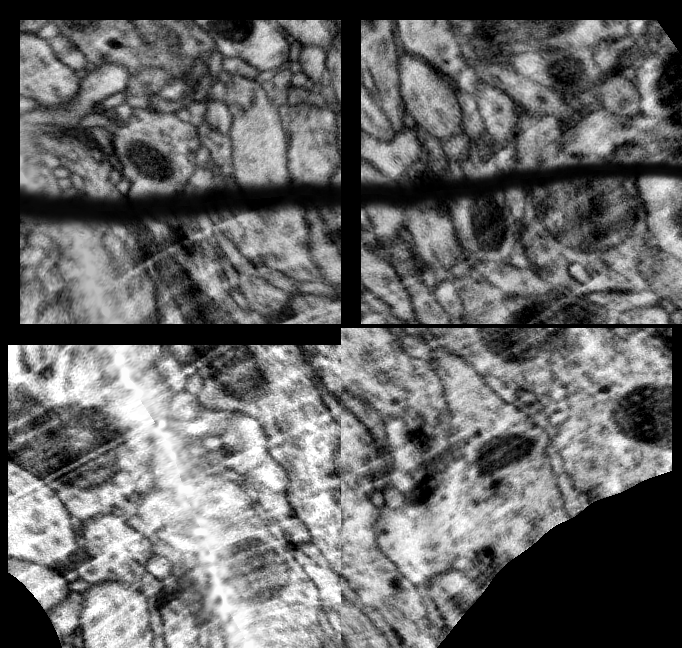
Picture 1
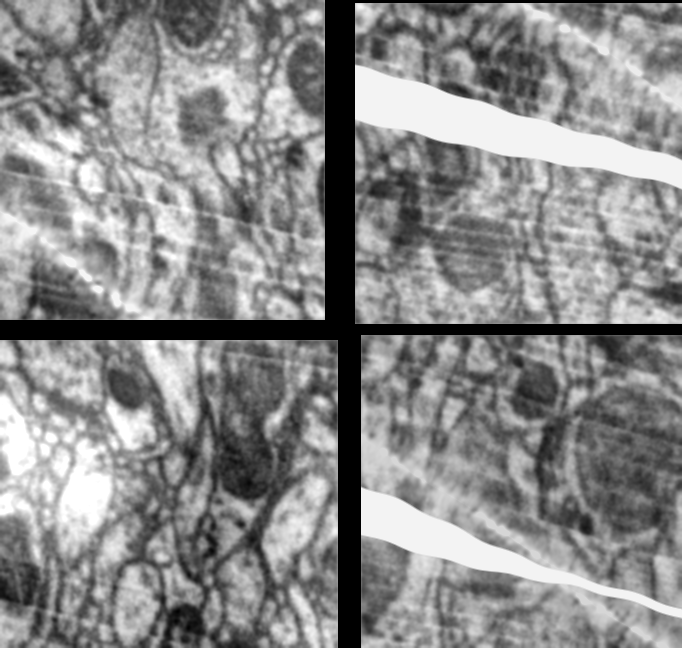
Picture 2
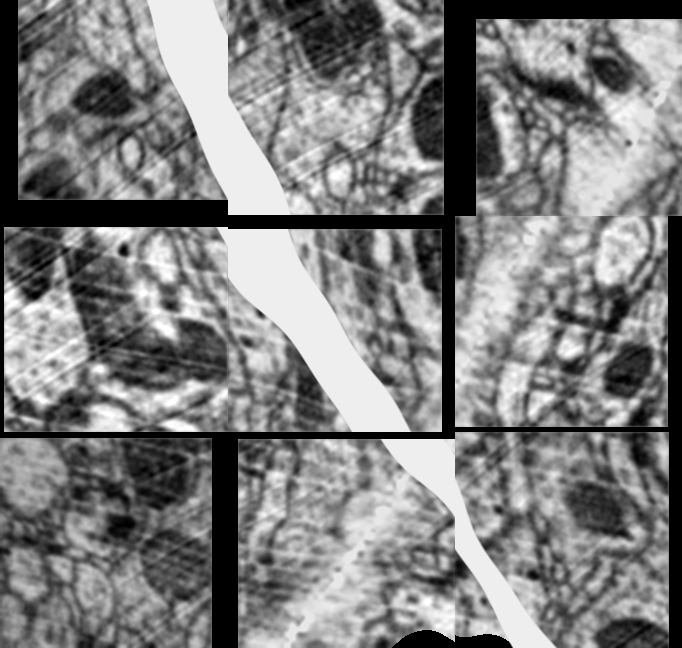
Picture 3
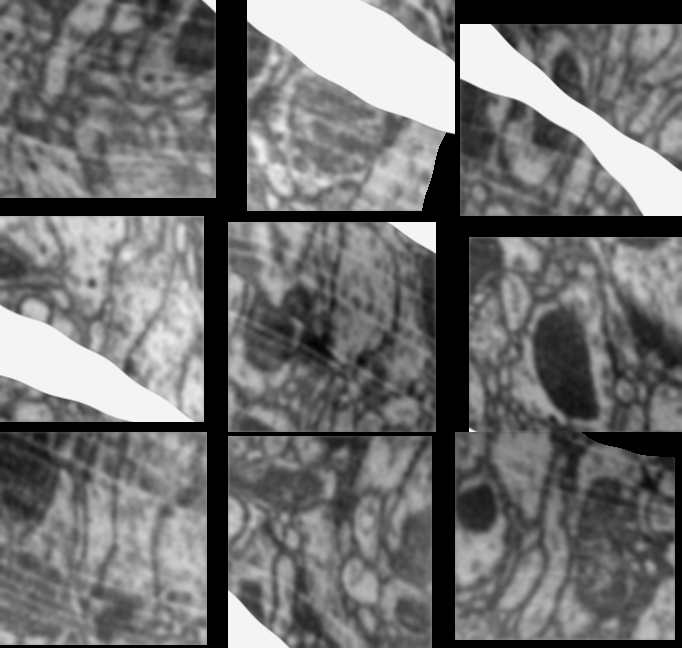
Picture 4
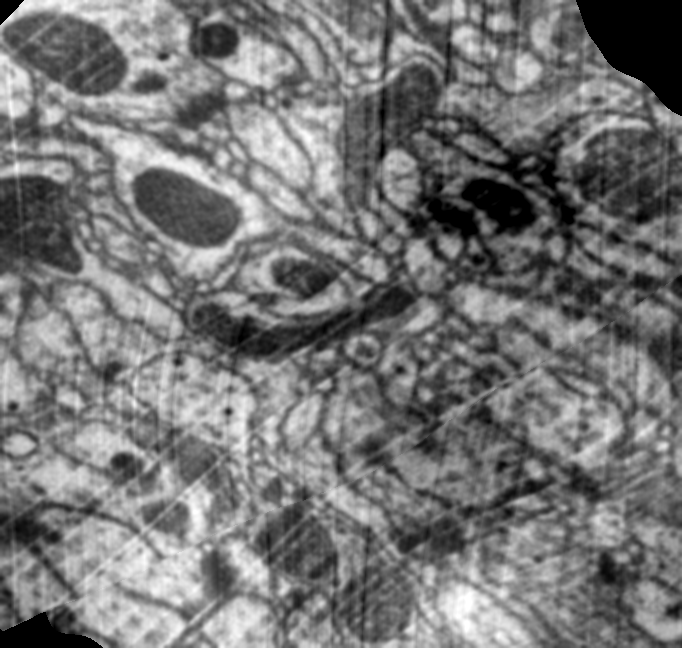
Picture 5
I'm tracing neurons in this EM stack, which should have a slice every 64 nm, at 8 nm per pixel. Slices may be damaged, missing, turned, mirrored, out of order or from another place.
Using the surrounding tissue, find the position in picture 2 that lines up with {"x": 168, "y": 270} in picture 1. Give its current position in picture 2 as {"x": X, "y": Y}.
{"x": 210, "y": 230}

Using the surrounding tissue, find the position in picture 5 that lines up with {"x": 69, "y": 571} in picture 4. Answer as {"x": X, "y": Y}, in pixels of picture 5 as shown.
{"x": 377, "y": 556}

